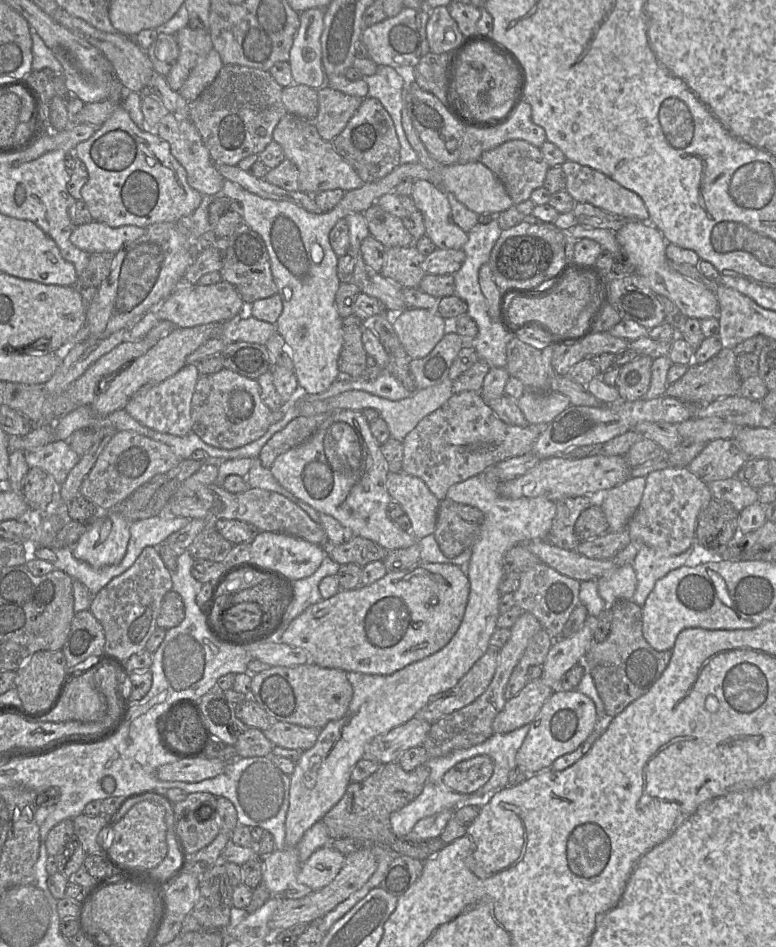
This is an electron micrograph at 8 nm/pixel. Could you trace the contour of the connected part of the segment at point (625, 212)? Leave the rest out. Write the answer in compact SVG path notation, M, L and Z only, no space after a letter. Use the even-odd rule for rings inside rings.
M566 159L561 167L566 175L565 190L576 202L589 203L612 214L640 220L641 222L649 222L648 210L641 197L635 192L622 187L600 171L588 166L583 166Z

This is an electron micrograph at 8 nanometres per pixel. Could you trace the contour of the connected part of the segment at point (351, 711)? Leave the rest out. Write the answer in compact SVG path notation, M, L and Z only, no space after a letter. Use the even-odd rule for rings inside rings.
M482 472L465 481L451 485L446 494L448 499L475 507L484 515L484 519L479 525L479 538L471 548L472 554L468 562L467 577L470 583L468 603L455 635L441 650L392 674L348 673L353 688L353 697L347 713L341 719L327 723L320 730L315 745L303 751L301 758L295 764L294 772L290 777L289 808L285 820L285 847L283 850L276 849L263 858L262 883L273 897L300 899L313 892L309 886L299 883L297 880L301 868L297 845L304 833L316 822L321 821L324 815L343 797L351 782L352 769L364 757L367 744L378 735L385 734L412 719L435 695L453 688L489 649L490 638L497 629L496 623L500 615L499 601L502 594L499 585L506 575L503 570L503 558L512 547L531 540L546 540L556 514L555 501L547 497L509 499L500 496L498 493L500 483L500 481L491 480L485 472Z

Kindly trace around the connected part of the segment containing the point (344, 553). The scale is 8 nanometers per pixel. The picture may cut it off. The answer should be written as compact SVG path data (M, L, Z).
M353 536L345 544L327 544L324 547L326 555L339 565L356 564L364 567L370 562L383 561L388 550L379 544L359 536Z

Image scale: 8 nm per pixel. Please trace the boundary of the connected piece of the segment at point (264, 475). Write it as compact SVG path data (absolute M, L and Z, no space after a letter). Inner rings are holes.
M258 458L226 459L218 466L218 475L214 483L222 486L228 475L246 478L246 483L250 488L260 488L283 495L304 510L314 522L321 523L319 512L282 487L274 478L270 469L264 467Z

